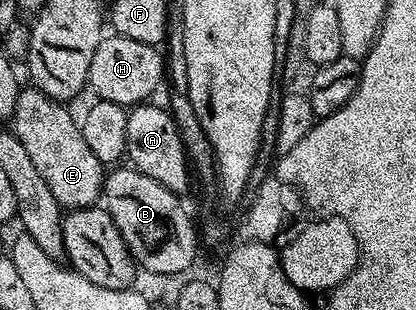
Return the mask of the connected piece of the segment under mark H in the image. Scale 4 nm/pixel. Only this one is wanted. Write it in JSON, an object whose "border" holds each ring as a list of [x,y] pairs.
{"border":[[[117,34],[103,35],[96,54],[92,54],[89,87],[100,100],[116,102],[123,106],[137,106],[149,101],[150,96],[164,84],[164,56],[155,45],[136,42],[136,38],[124,38]]]}

